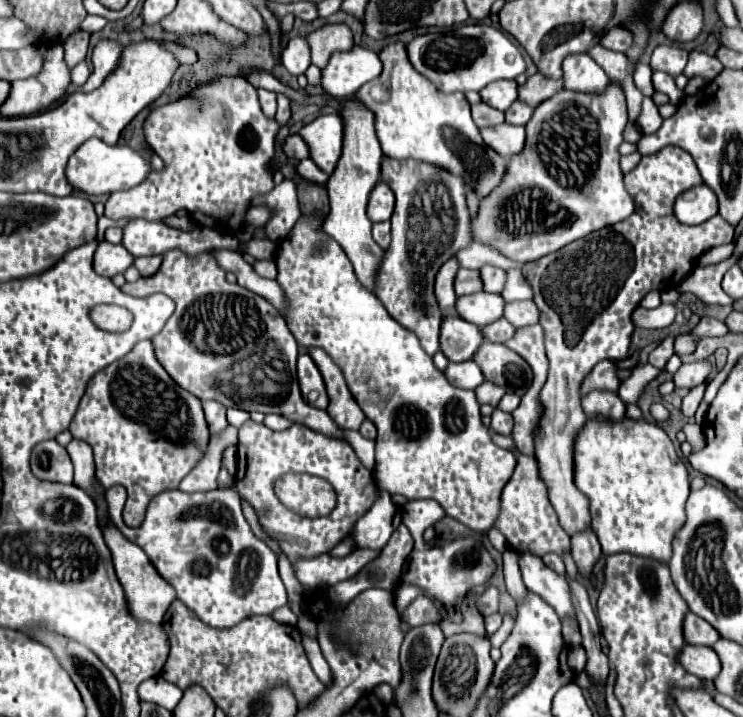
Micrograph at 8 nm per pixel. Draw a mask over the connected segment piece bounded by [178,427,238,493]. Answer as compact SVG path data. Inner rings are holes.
M228 427L220 435L210 437L210 447L208 455L204 455L204 461L200 461L192 473L180 483L180 491L212 491L218 487L218 471L220 471L220 461L222 453L228 445L234 445L238 441L238 429Z

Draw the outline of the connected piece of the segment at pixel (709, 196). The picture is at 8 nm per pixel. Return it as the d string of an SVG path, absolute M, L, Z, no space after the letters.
M708 185L684 191L674 203L674 215L684 225L700 225L718 213L718 197Z

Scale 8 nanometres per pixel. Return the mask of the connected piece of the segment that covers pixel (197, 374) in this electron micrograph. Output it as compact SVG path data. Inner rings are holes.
M170 249L164 253L162 267L154 277L126 283L122 291L134 297L164 293L176 303L176 311L168 319L168 325L152 339L152 343L158 361L182 389L190 391L200 401L214 399L226 407L246 409L248 413L276 413L292 423L302 423L324 435L342 439L342 431L330 415L324 409L312 407L300 395L296 379L298 343L286 321L280 319L280 313L264 297L240 285L230 285L226 281L226 271L220 269L210 251L188 257L186 253L180 253L180 249ZM242 361L260 363L260 373L264 373L260 379L264 381L258 381L258 389L254 391L242 391L240 383L232 385L226 383L228 377L222 377L222 373L232 371L234 365L240 365Z

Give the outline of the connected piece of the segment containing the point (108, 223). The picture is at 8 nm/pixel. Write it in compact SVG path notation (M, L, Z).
M102 216L98 219L97 224L97 240L102 241L104 240L104 234L107 228L112 226L123 227L125 226L130 220L129 219L120 219L119 221L113 221L108 219L106 216Z

